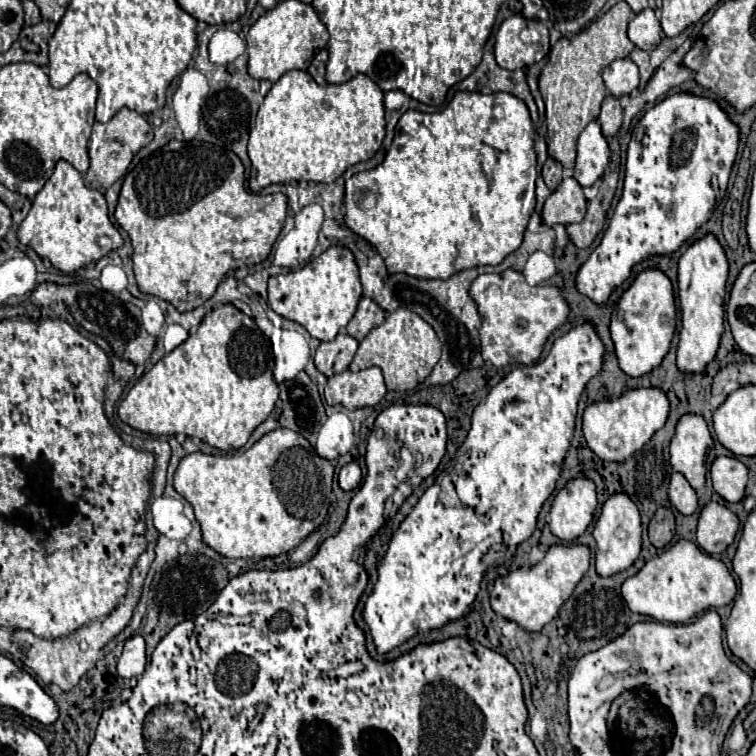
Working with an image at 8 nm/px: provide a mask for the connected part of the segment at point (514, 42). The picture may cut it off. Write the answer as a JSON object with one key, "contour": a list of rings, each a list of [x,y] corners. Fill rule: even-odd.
{"contour":[[[514,14],[502,22],[496,34],[496,44],[494,44],[494,56],[500,68],[506,70],[516,70],[516,68],[526,68],[536,62],[540,62],[550,50],[548,42],[548,27],[540,20],[526,20],[520,14]],[[524,28],[534,28],[540,34],[538,42],[526,44],[520,38],[520,32]]]}

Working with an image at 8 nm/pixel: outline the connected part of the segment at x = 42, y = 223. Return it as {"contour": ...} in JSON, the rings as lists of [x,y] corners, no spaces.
{"contour":[[[64,160],[56,164],[52,176],[36,194],[28,216],[18,228],[18,240],[66,274],[76,272],[90,262],[98,262],[110,250],[122,246],[122,236],[108,218],[104,194],[86,188],[82,174]]]}

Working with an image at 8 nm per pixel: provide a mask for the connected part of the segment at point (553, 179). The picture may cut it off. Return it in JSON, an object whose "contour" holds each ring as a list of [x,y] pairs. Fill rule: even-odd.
{"contour":[[[548,158],[542,166],[542,178],[550,190],[556,190],[562,180],[562,164],[556,162],[554,158]]]}

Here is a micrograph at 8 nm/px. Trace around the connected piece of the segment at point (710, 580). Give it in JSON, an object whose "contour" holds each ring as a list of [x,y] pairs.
{"contour":[[[678,540],[670,550],[646,562],[638,574],[622,582],[622,598],[632,612],[670,624],[684,624],[702,610],[726,606],[734,596],[736,582],[726,564],[688,540]]]}

